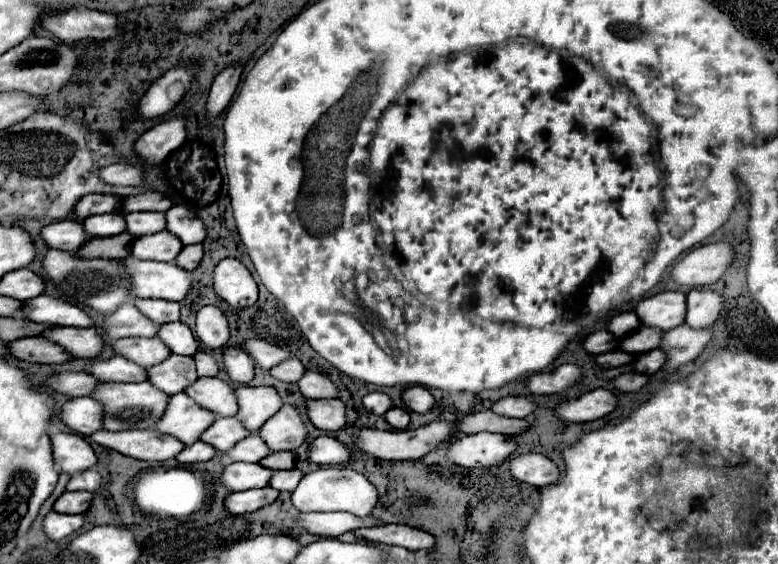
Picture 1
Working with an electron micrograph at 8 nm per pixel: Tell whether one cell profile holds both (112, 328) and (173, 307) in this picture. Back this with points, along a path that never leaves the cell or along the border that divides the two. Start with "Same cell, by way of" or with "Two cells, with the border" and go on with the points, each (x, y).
Two cells, with the border (131, 302), (134, 304), (134, 307), (137, 307), (137, 310), (141, 312), (143, 316), (146, 316), (146, 319), (149, 319), (151, 322), (160, 325)

